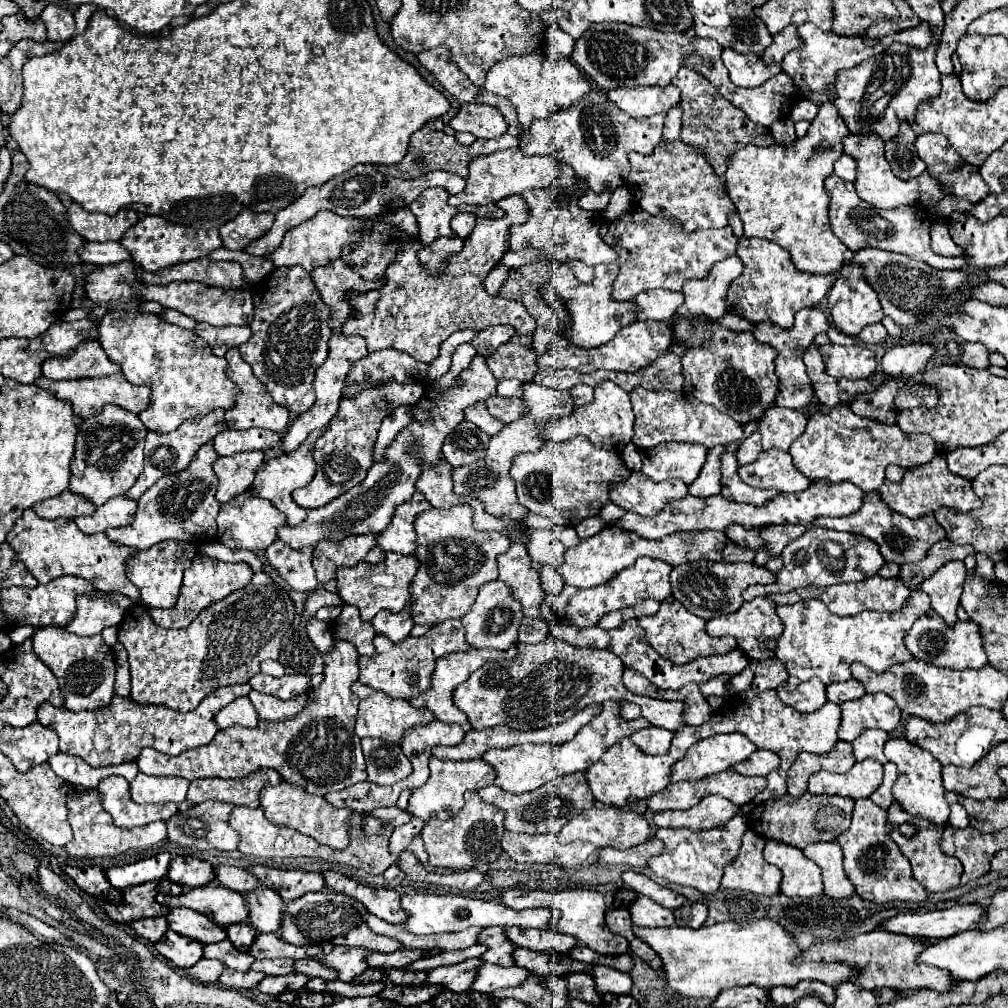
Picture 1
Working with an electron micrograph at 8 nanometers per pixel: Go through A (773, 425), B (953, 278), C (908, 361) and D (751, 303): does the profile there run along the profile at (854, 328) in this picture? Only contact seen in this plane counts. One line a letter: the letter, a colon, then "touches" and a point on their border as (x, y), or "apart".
A: apart
B: touches (871, 286)
C: apart
D: touches (834, 282)

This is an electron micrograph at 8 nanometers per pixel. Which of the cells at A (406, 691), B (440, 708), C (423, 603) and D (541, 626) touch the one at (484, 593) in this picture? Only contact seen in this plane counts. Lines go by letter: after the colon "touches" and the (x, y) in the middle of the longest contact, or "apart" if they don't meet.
A: touches (464, 634)
B: touches (493, 648)
C: touches (476, 595)
D: touches (518, 628)

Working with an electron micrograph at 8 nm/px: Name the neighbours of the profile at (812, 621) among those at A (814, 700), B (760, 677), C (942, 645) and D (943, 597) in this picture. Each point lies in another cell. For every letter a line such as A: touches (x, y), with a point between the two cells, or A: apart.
A: touches (809, 679)
B: touches (783, 664)
C: touches (907, 632)
D: touches (927, 596)

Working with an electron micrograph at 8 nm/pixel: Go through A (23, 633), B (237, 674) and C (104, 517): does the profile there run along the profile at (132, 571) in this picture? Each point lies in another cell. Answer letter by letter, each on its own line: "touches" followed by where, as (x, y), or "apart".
A: apart
B: touches (144, 604)
C: apart

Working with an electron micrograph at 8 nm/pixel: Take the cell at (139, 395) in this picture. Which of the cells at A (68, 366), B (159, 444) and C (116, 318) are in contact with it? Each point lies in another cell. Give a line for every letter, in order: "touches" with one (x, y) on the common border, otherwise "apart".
A: touches (79, 378)
B: apart
C: touches (140, 384)

